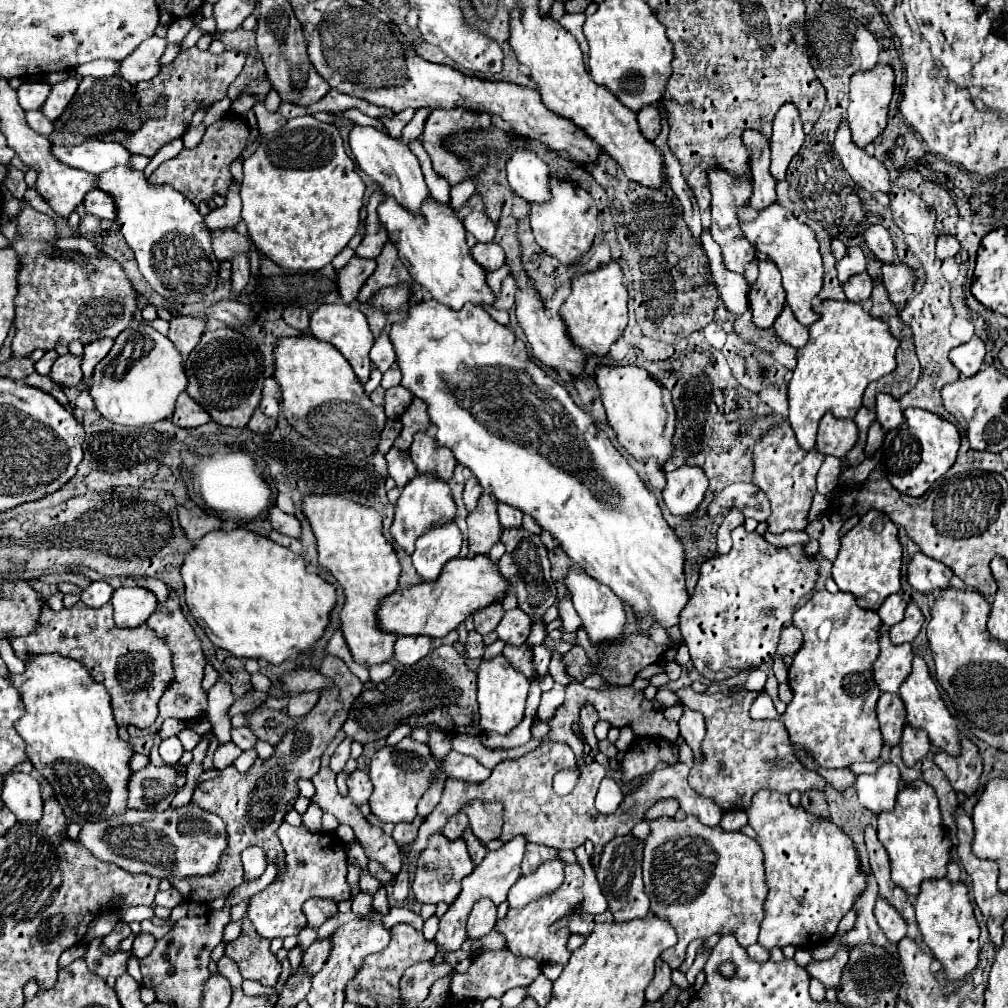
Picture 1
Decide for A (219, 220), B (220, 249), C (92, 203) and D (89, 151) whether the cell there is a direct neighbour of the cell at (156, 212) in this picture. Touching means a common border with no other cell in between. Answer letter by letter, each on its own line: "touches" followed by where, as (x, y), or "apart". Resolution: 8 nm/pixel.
A: touches (206, 224)
B: touches (211, 248)
C: touches (110, 197)
D: touches (111, 168)

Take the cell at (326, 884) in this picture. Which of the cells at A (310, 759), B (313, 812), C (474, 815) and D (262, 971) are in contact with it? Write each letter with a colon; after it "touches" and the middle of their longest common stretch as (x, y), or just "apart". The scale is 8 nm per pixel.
A: touches (281, 846)
B: touches (312, 832)
C: apart
D: touches (256, 930)

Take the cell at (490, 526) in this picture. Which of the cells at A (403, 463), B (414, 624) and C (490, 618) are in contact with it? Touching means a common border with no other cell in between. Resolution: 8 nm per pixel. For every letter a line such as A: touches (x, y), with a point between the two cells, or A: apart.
A: apart
B: touches (478, 555)
C: apart

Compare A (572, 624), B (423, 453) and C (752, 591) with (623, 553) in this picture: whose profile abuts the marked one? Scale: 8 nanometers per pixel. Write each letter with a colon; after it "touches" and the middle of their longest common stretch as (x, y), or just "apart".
A: touches (575, 608)
B: touches (447, 448)
C: touches (682, 608)

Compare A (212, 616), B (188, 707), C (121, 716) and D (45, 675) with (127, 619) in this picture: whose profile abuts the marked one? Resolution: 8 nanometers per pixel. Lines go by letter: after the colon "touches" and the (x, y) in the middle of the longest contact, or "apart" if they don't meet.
A: apart
B: touches (151, 613)
C: touches (120, 626)
D: apart

